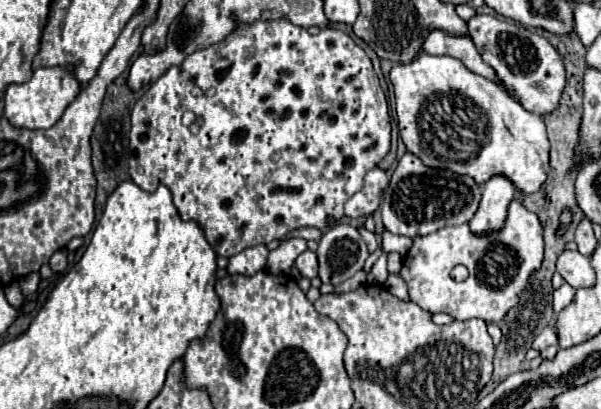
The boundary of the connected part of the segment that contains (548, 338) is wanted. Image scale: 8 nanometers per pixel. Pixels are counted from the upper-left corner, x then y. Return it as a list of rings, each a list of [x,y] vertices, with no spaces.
[[[546,328],[546,330],[542,330],[538,336],[536,336],[536,340],[534,340],[534,344],[532,344],[532,348],[534,350],[544,350],[544,348],[548,348],[548,346],[552,346],[552,344],[558,344],[558,338],[556,338],[556,332],[552,330],[552,328]]]

